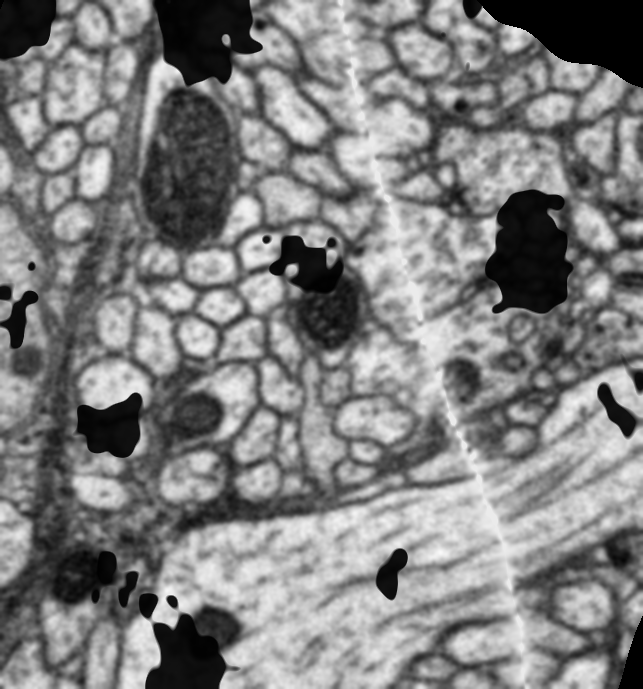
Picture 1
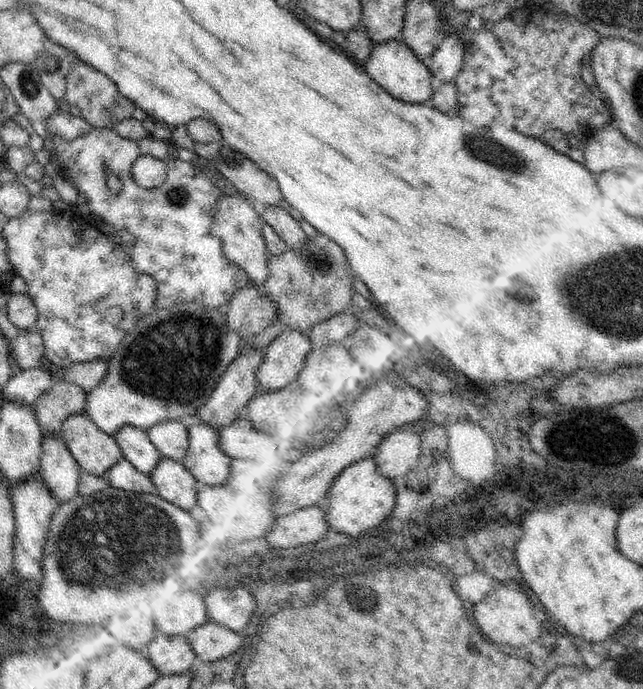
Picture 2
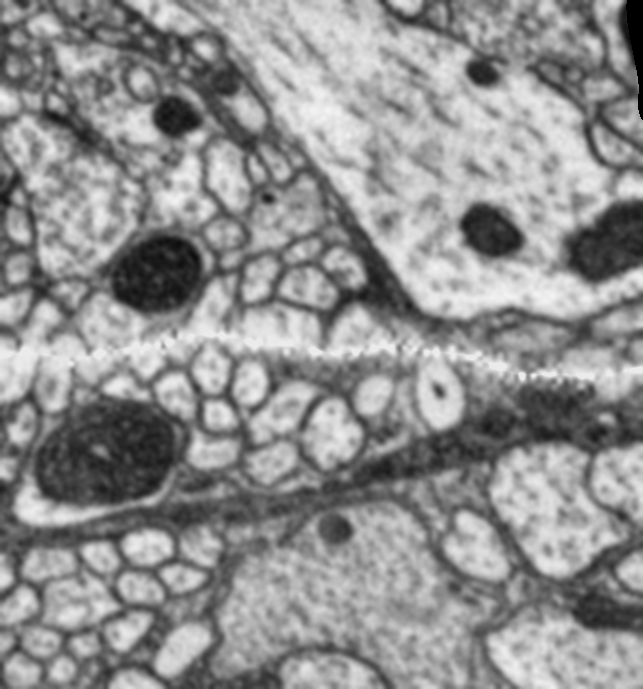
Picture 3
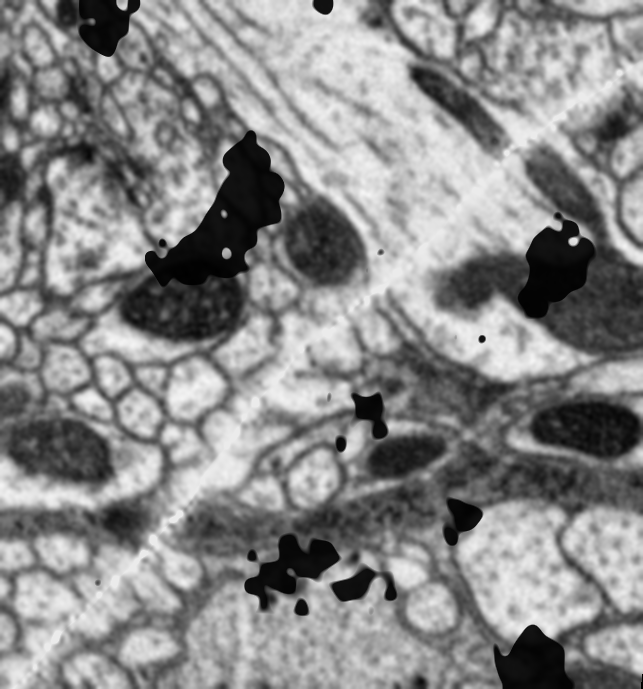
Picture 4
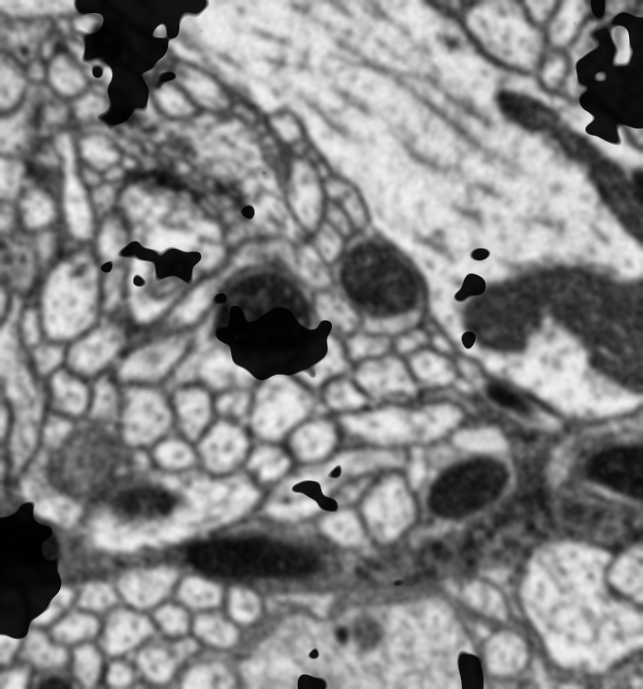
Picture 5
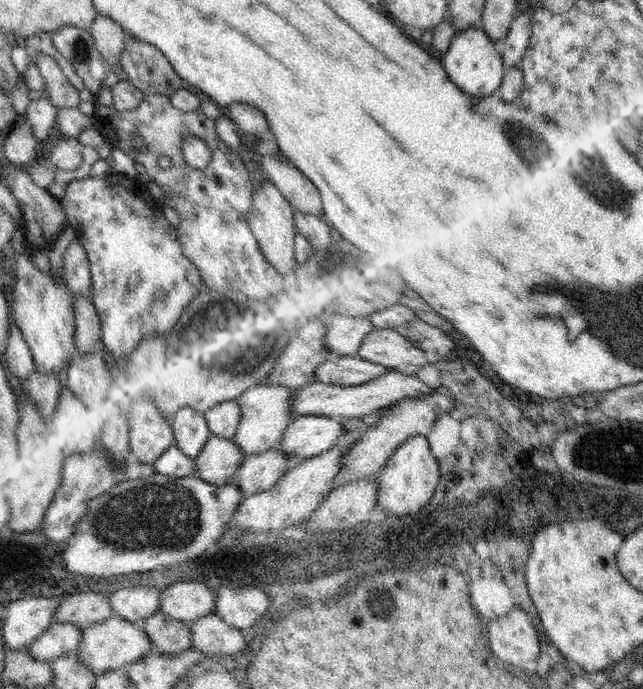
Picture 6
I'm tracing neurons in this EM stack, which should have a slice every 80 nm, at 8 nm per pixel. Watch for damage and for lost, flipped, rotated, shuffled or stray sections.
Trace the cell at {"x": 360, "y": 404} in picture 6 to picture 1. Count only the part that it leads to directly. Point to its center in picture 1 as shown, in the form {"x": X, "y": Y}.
{"x": 245, "y": 341}

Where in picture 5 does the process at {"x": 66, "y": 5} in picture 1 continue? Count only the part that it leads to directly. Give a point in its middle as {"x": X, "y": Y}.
{"x": 39, "y": 650}

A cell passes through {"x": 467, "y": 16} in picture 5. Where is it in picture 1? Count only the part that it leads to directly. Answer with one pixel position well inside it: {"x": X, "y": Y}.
{"x": 476, "y": 646}

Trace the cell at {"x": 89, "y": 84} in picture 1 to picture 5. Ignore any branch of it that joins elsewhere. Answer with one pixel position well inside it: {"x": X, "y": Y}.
{"x": 123, "y": 630}

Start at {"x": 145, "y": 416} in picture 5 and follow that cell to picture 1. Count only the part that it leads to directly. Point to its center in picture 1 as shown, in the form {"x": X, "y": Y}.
{"x": 283, "y": 199}

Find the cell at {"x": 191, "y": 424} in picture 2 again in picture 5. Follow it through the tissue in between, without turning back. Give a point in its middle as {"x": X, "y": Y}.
{"x": 280, "y": 403}

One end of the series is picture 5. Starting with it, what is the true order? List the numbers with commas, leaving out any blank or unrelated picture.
5, 4, 6, 2, 3, 1

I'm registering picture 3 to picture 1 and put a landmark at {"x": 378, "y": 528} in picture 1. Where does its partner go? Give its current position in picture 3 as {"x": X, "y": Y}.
{"x": 323, "y": 127}

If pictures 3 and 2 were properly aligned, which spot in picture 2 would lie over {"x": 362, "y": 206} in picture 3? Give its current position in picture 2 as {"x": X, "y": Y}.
{"x": 379, "y": 284}

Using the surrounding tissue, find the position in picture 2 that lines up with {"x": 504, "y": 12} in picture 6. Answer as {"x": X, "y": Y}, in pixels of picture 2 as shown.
{"x": 432, "y": 21}

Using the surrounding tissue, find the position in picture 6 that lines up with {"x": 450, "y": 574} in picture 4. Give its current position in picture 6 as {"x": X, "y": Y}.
{"x": 527, "y": 602}

